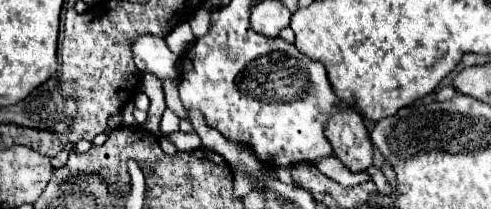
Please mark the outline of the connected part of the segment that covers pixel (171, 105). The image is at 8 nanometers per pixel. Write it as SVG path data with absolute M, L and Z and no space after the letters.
M172 79L166 80L163 83L163 89L167 108L172 110L180 118L189 120L187 111L183 107L179 98L178 82Z

